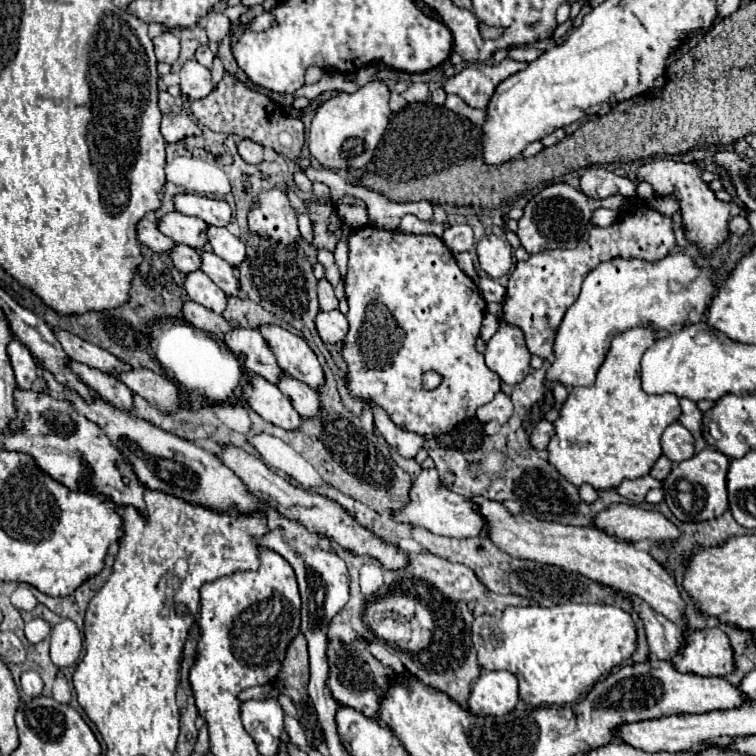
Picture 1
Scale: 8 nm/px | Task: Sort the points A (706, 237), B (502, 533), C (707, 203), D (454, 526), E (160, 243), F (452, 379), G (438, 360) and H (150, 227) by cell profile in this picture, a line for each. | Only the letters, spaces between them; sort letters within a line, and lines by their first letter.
A C
B
D
E H
F G

